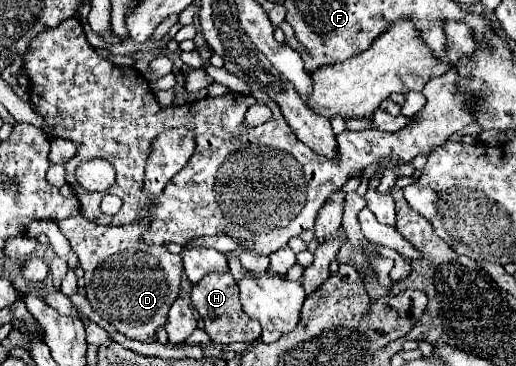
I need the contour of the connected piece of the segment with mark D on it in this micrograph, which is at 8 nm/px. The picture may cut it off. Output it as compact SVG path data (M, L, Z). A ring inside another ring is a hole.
M149 209L143 211L141 219L119 227L103 227L87 221L83 215L57 221L85 271L85 289L93 311L109 321L119 333L139 341L151 341L155 331L165 325L169 307L179 297L183 275L183 261L179 255L169 253L165 245L149 245L143 241L149 223Z

